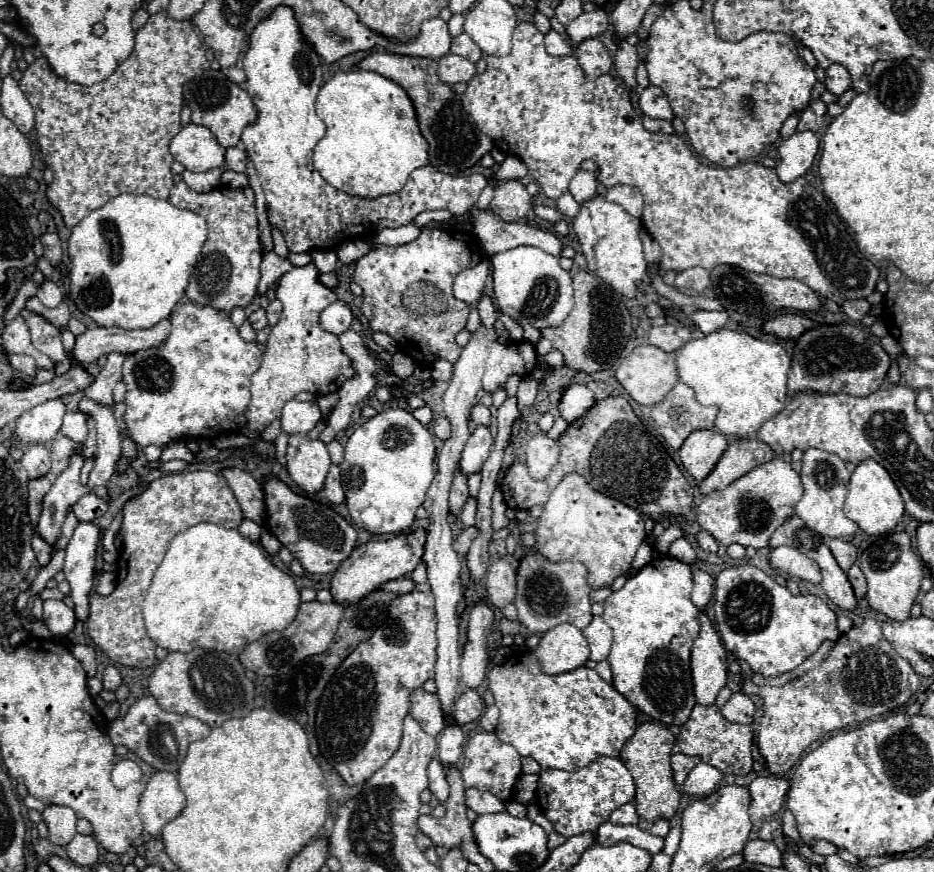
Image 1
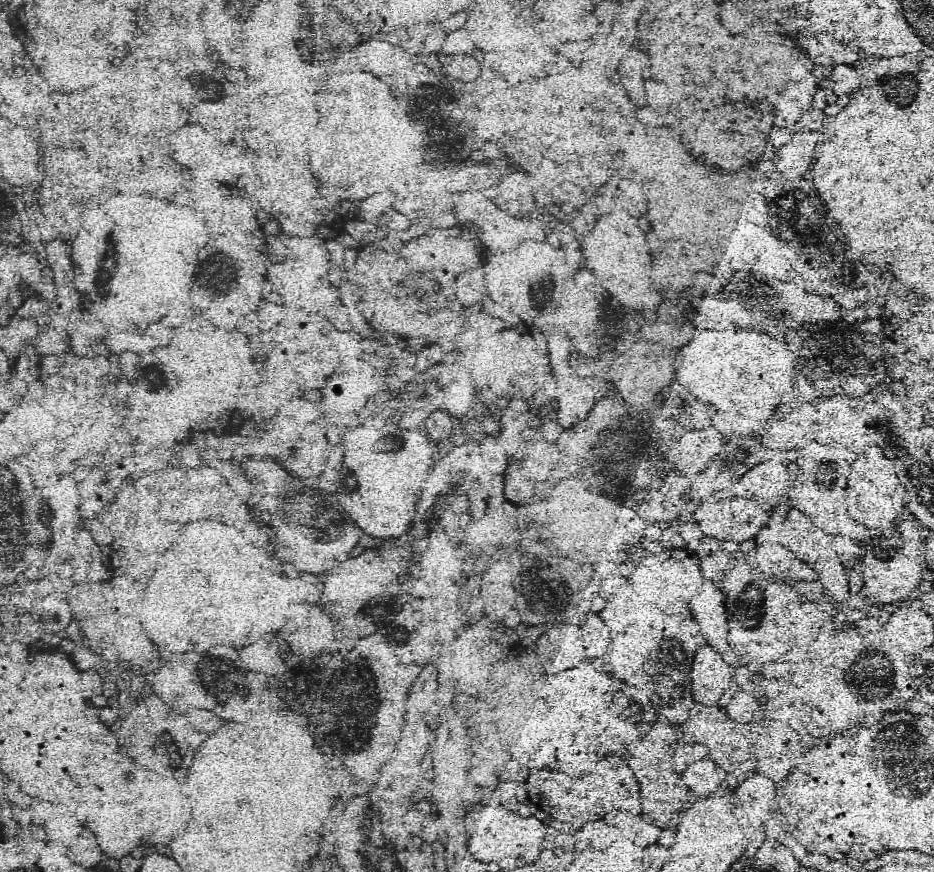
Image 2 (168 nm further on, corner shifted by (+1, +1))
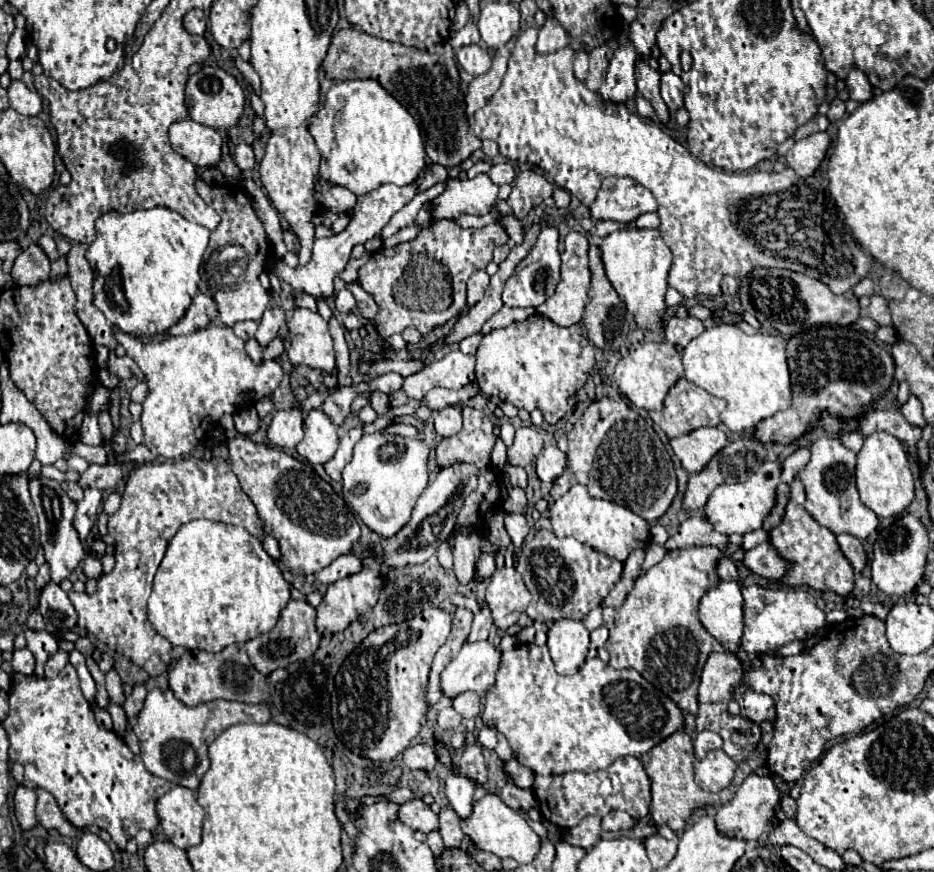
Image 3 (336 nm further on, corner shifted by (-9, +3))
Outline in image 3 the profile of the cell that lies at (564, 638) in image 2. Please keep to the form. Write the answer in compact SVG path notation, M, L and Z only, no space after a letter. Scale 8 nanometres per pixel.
M559 620L547 632L547 646L559 674L575 674L587 658L589 630L577 620Z

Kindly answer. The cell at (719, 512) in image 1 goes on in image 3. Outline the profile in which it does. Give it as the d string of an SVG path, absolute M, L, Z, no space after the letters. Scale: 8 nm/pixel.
M767 460L747 482L721 484L719 488L715 488L715 492L709 496L705 504L707 520L721 534L747 534L759 530L763 526L763 520L769 516L771 508L775 506L779 484L781 484L781 462Z

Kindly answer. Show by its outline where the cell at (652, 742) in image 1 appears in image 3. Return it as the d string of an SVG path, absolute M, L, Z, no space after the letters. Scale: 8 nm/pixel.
M677 730L675 734L671 734L663 742L659 742L655 748L645 752L641 756L641 762L651 780L651 792L653 792L651 816L655 820L655 824L659 824L659 826L667 824L671 830L679 832L685 828L685 822L689 820L689 816L693 814L695 808L715 802L715 796L703 792L693 780L693 762L695 762L693 740L683 730Z

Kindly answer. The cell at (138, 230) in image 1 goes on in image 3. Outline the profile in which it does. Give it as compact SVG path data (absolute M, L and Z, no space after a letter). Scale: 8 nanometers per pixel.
M165 206L127 214L111 210L97 218L95 230L97 236L87 250L87 260L97 272L93 304L127 334L163 334L183 316L197 294L199 266L209 242L209 230Z

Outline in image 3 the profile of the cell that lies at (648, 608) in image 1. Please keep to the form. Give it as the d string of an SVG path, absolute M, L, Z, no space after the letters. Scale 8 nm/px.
M711 546L669 550L659 564L637 578L635 588L621 606L603 608L603 622L609 628L605 648L611 654L611 666L637 670L657 684L685 714L693 716L697 716L697 688L703 664L711 652L723 650L697 618L697 606L709 590L709 580L719 580L717 562L721 556L723 552Z

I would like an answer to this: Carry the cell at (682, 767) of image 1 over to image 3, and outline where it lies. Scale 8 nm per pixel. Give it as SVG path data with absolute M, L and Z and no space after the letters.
M709 730L699 732L699 734L697 734L697 738L695 738L695 742L693 742L695 758L697 758L697 760L701 760L707 752L711 752L711 750L715 750L715 748L721 748L721 744L723 744L723 740L721 740L721 736L719 736L719 734L709 732Z

